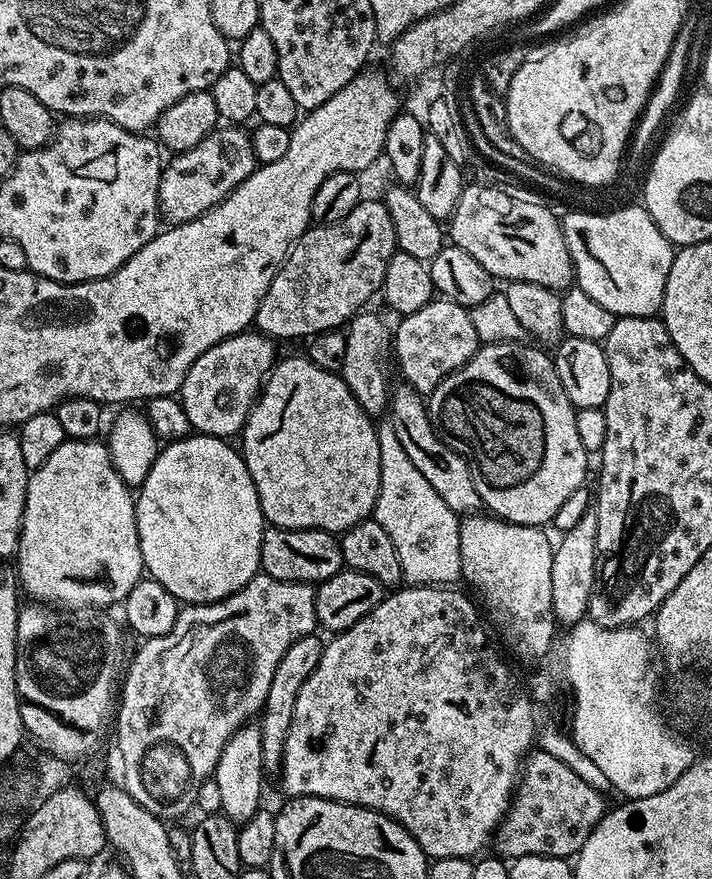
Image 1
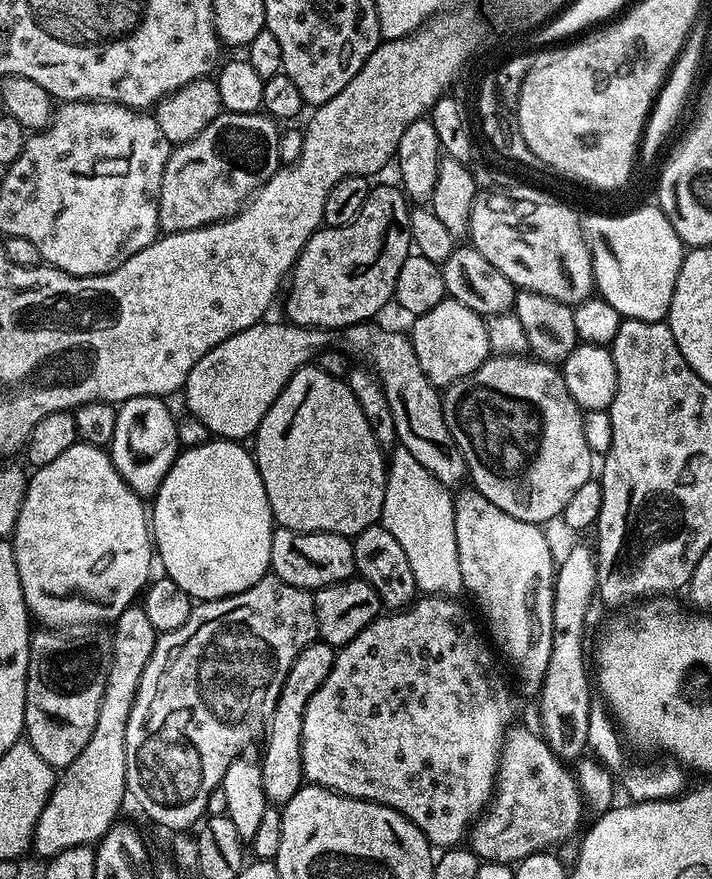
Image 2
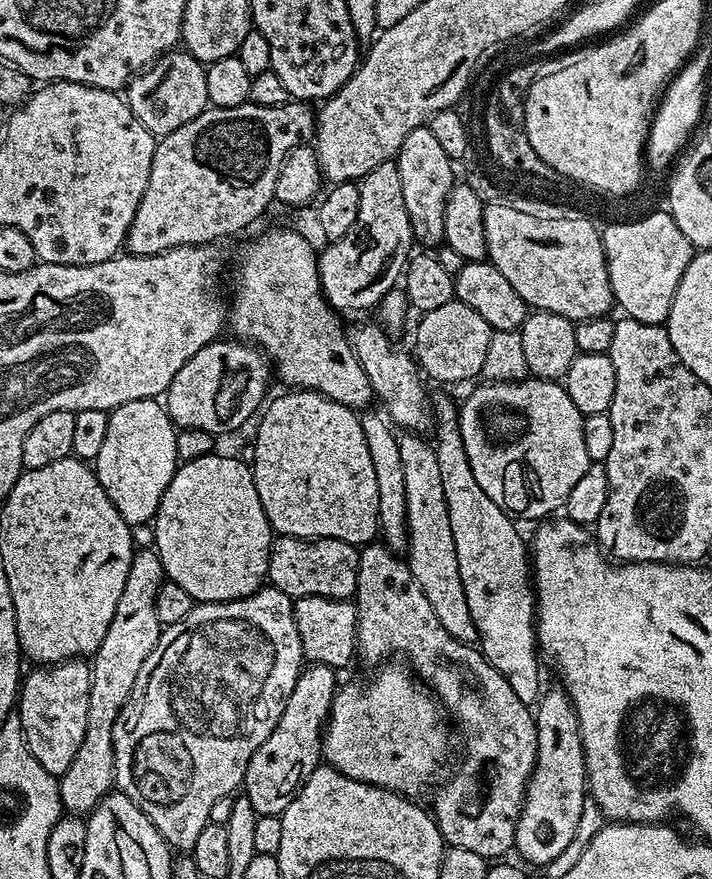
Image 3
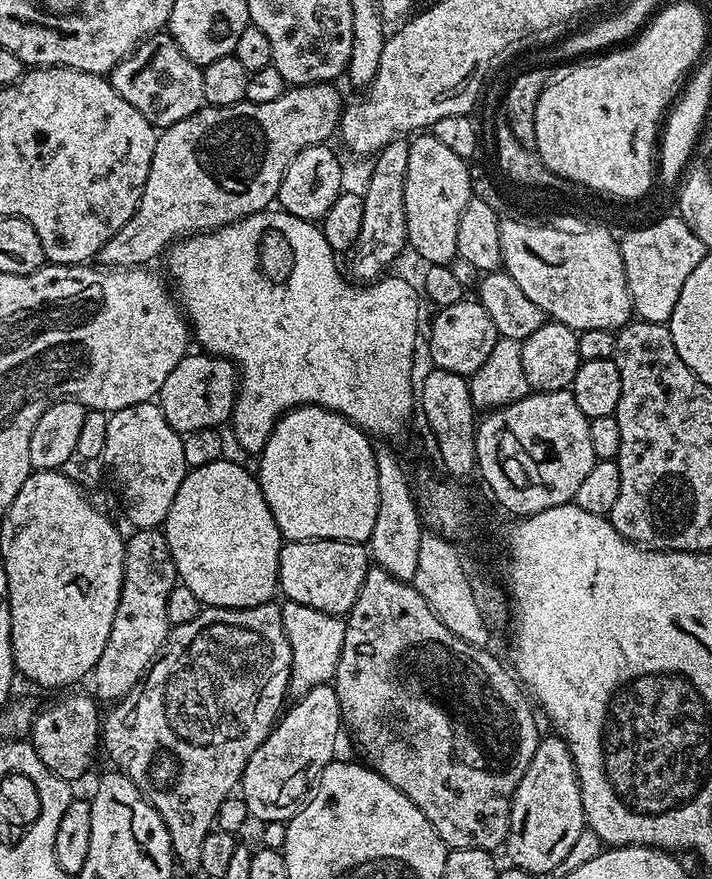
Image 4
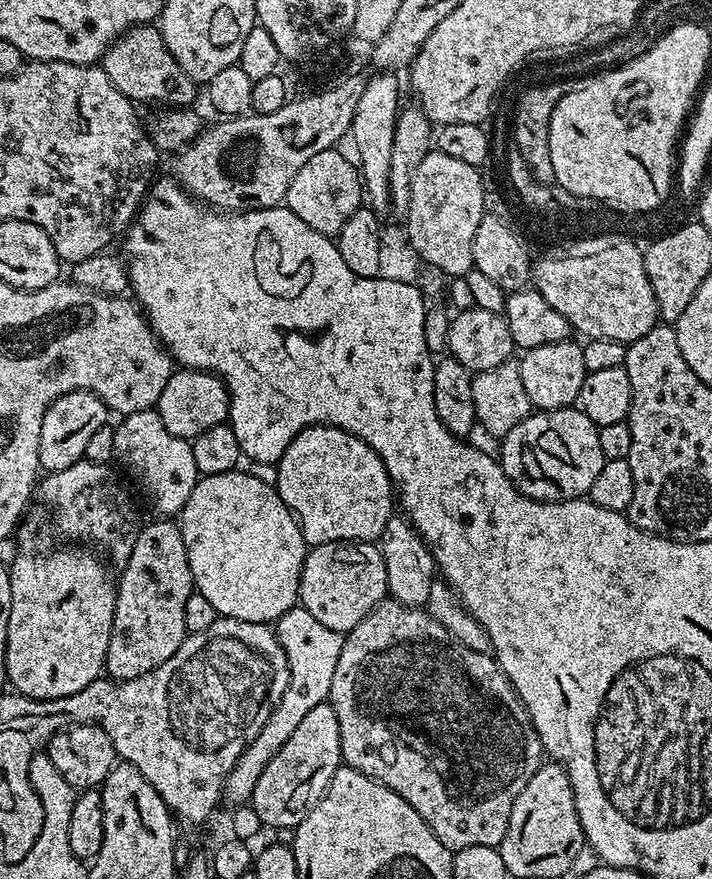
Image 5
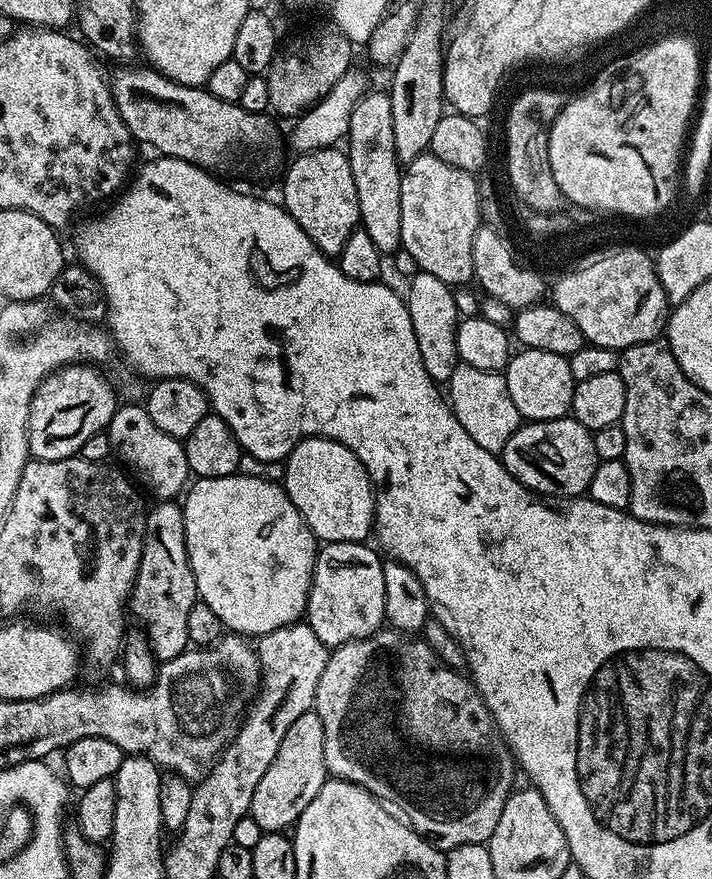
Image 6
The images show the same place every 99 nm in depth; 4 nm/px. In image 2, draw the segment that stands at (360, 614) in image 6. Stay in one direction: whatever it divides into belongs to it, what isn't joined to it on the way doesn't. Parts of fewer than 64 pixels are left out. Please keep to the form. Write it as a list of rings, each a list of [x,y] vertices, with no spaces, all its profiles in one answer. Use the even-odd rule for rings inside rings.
[[[277,527],[272,533],[270,558],[275,579],[305,590],[342,584],[353,579],[356,572],[352,540],[333,532],[291,532],[289,528]]]

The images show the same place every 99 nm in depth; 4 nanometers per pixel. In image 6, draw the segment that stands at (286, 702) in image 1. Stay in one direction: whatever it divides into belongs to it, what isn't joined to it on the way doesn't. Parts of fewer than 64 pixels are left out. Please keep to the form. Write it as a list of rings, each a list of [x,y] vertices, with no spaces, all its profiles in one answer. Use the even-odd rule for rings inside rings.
[[[309,710],[286,730],[286,738],[282,738],[282,746],[278,746],[278,754],[274,754],[274,762],[270,762],[266,774],[262,774],[262,782],[258,782],[254,790],[250,814],[264,832],[291,829],[329,776],[322,722],[315,710]]]

